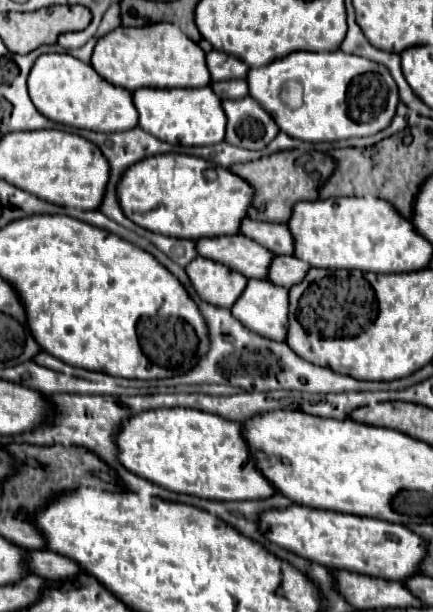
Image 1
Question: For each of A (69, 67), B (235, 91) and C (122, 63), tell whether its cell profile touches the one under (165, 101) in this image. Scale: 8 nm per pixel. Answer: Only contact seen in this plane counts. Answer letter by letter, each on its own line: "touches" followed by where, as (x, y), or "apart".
A: touches (135, 108)
B: touches (214, 92)
C: touches (171, 87)

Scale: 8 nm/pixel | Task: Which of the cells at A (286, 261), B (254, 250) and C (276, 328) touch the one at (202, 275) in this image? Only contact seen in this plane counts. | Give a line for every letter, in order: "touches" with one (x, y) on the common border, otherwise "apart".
A: apart
B: touches (224, 265)
C: touches (240, 294)

